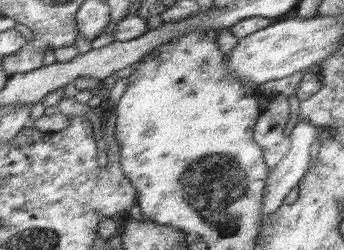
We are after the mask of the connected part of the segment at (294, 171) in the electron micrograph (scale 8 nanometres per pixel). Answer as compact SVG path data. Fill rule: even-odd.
M299 120L289 133L291 148L271 170L269 177L265 178L263 206L261 206L261 215L264 219L283 205L283 199L297 187L307 173L311 161L311 145L319 137L317 134L322 133L304 120Z

